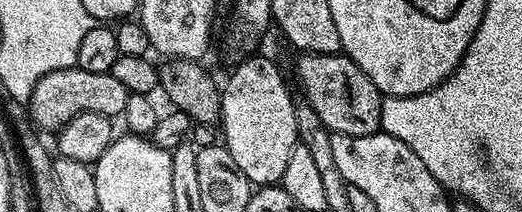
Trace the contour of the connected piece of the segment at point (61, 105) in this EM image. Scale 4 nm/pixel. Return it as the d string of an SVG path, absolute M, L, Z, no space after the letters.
M74 65L58 72L46 72L46 76L34 84L26 109L31 121L41 131L56 132L82 112L98 112L107 118L119 119L126 108L128 95L126 84L119 82L110 72L86 72L82 67Z

